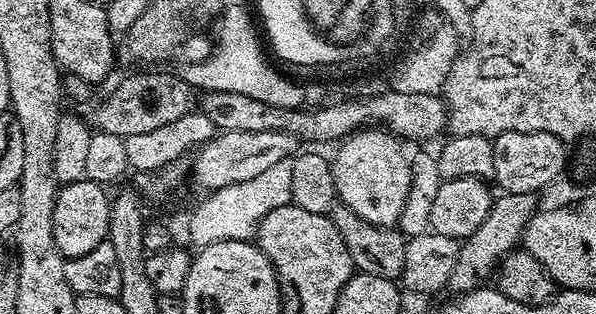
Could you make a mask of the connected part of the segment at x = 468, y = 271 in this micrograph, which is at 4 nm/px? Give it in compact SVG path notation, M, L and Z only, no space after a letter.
M503 193L492 202L485 221L477 225L468 239L462 240L457 253L457 265L453 265L453 273L447 282L447 287L455 290L452 292L473 291L494 276L501 260L520 246L523 230L537 210L535 199L532 193Z

